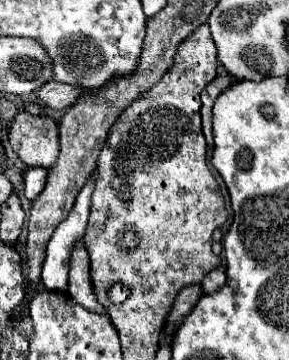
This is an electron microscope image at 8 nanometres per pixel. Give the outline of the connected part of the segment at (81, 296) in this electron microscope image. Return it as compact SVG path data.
M77 241L69 255L69 287L67 287L67 291L85 309L95 311L95 313L105 313L105 309L97 303L95 293L91 289L89 253L87 253L83 241Z

